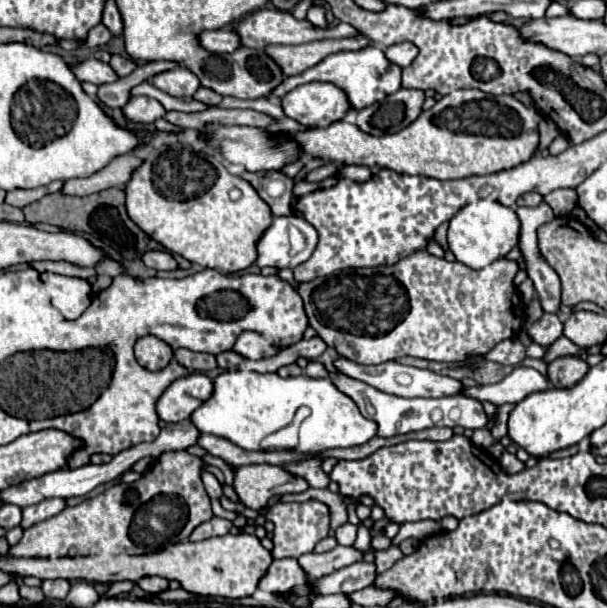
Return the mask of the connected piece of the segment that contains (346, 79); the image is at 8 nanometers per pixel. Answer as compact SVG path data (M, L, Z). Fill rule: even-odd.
M370 44L364 50L328 54L328 58L304 70L302 74L288 76L280 86L276 86L276 90L272 90L272 94L268 94L268 98L282 98L286 92L294 90L304 82L330 82L346 94L350 102L350 110L362 110L364 106L370 106L372 102L380 102L380 98L386 98L388 94L394 94L396 90L402 88L402 68L396 66L394 62L388 62L384 52L378 46Z

